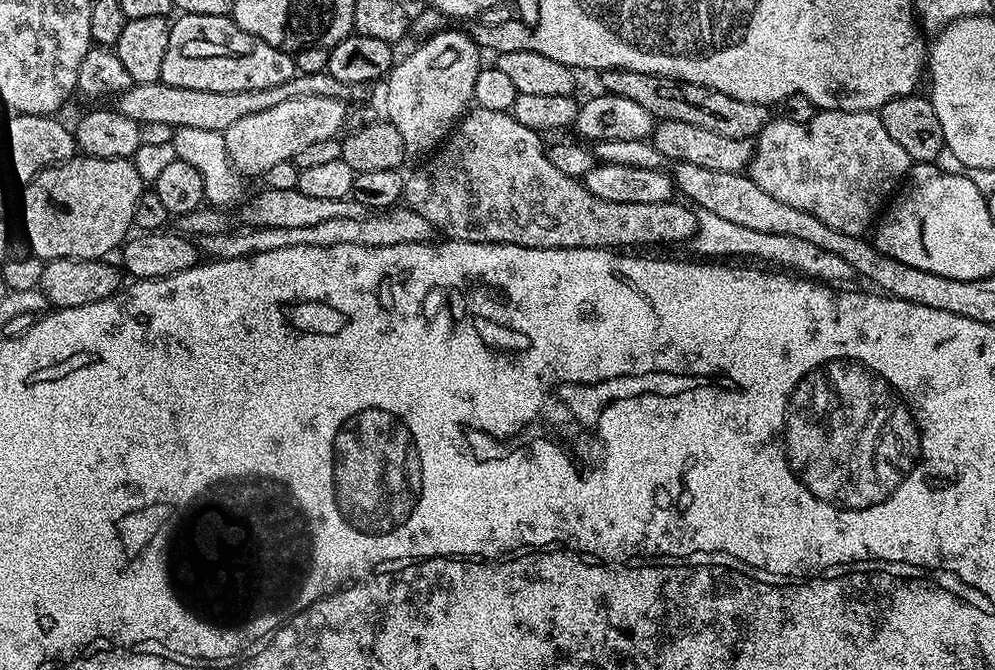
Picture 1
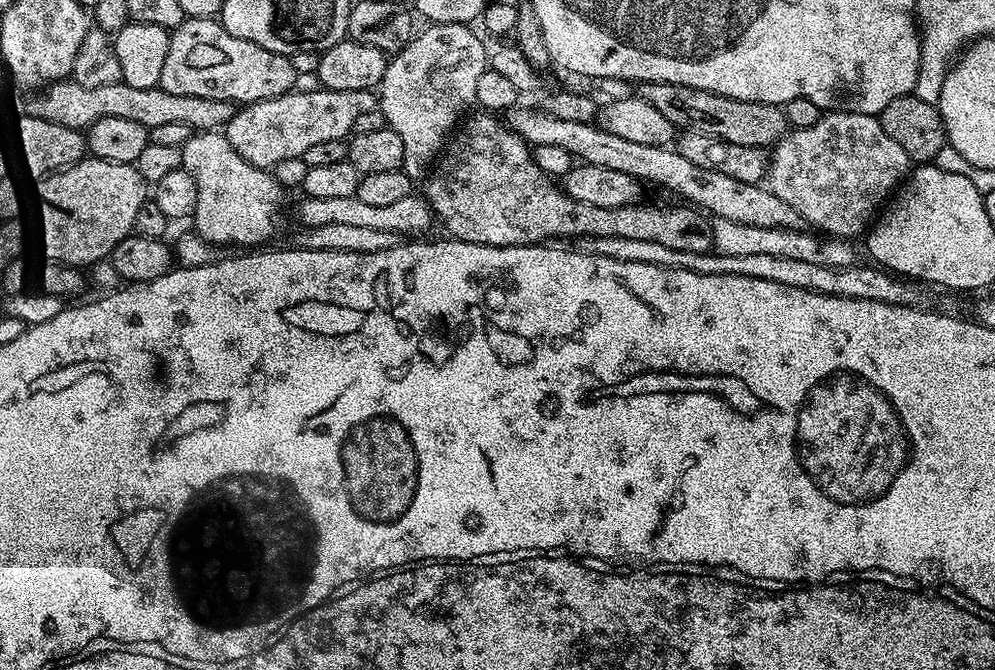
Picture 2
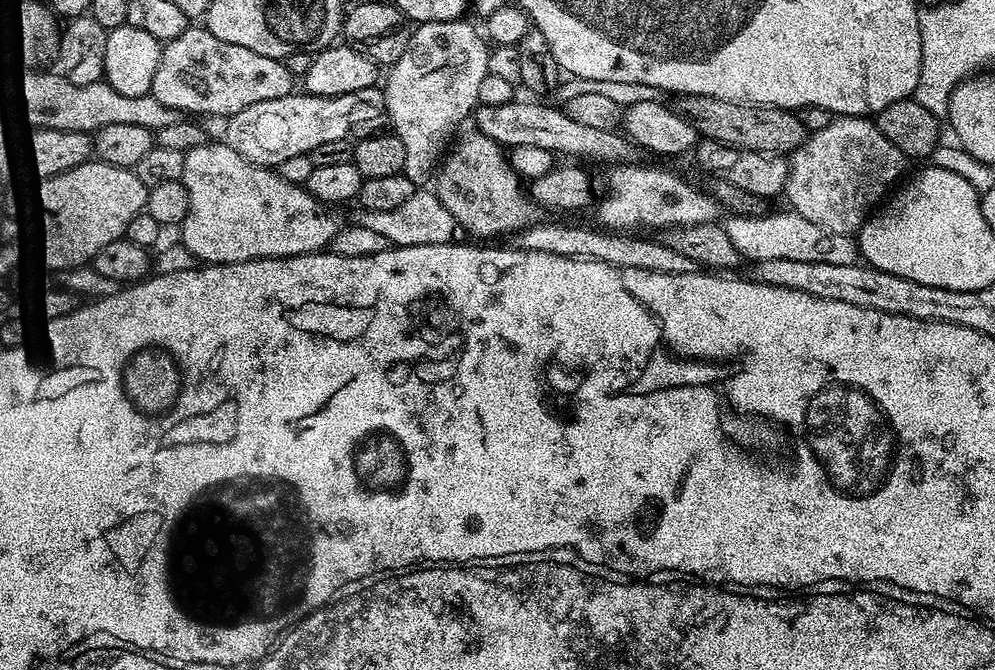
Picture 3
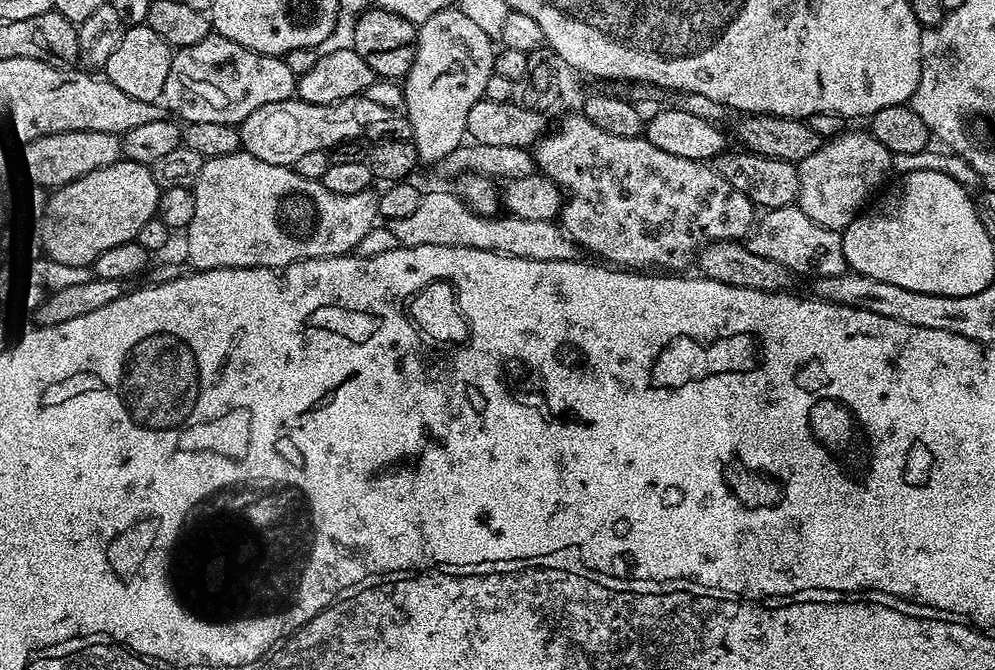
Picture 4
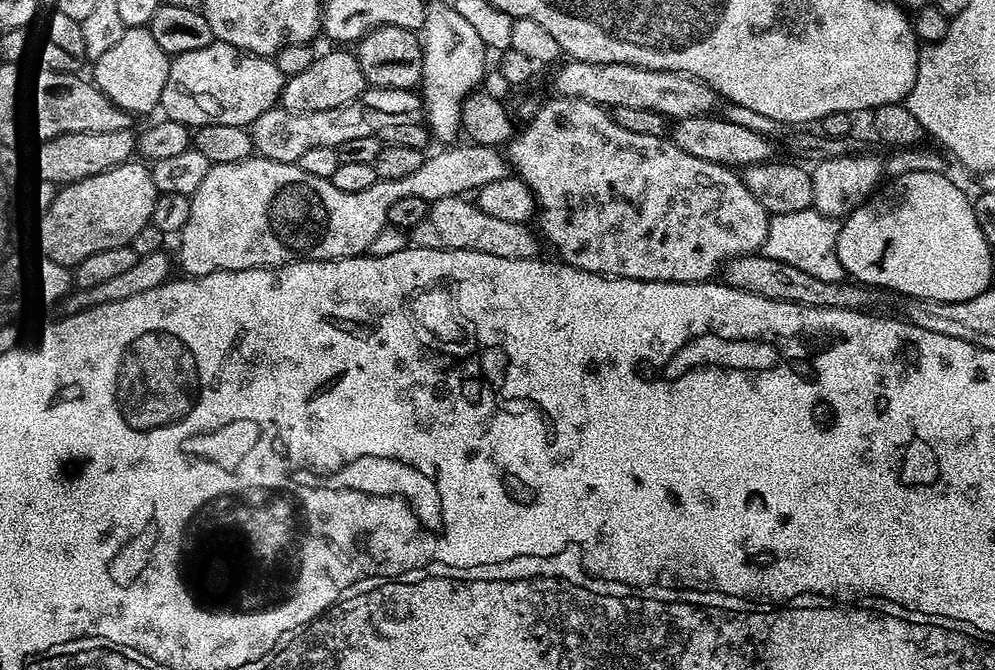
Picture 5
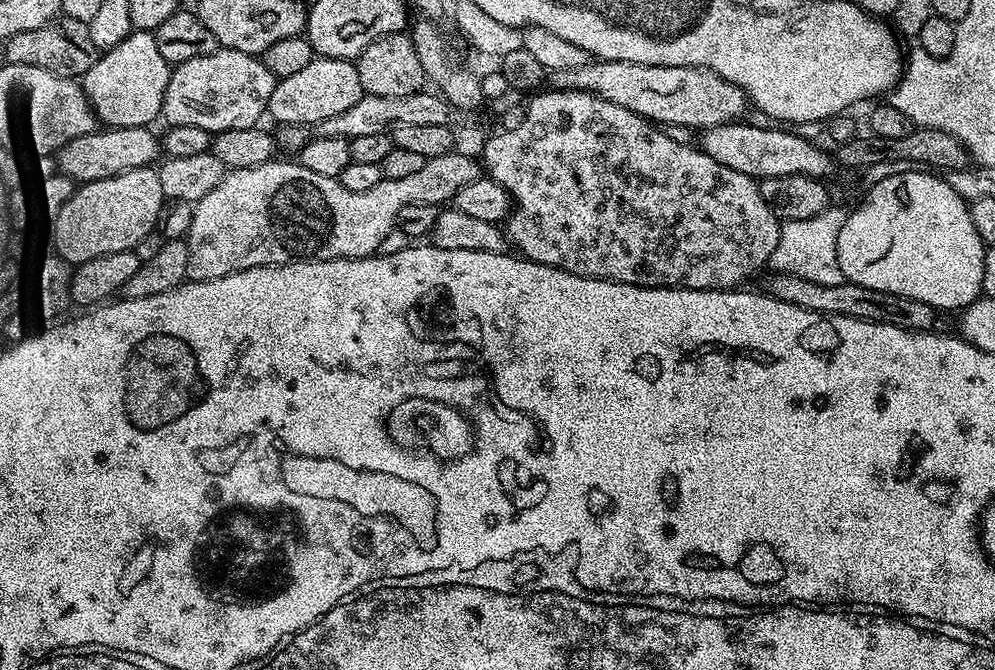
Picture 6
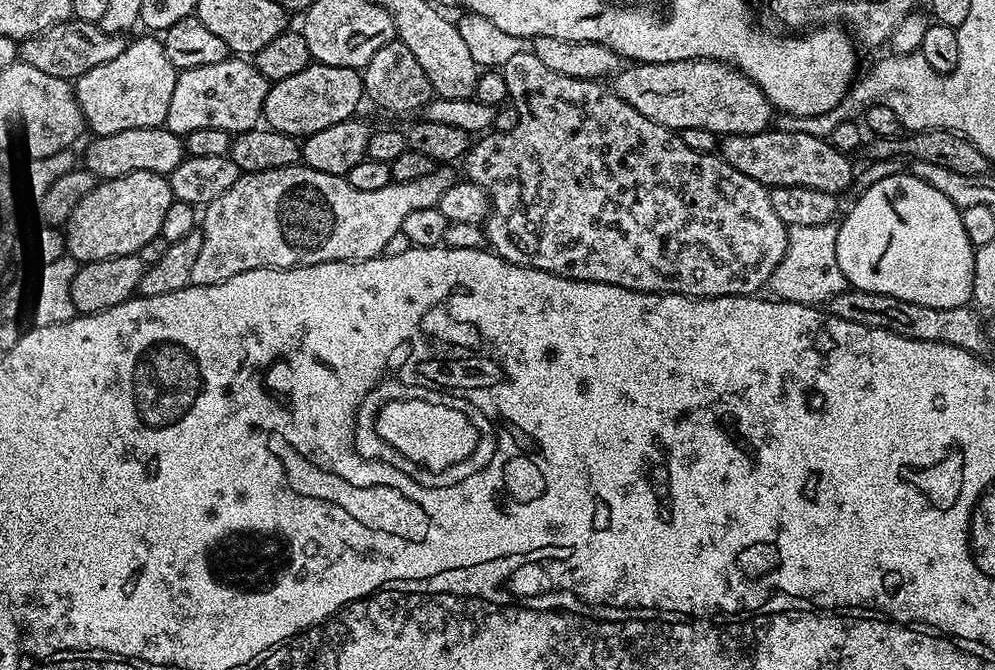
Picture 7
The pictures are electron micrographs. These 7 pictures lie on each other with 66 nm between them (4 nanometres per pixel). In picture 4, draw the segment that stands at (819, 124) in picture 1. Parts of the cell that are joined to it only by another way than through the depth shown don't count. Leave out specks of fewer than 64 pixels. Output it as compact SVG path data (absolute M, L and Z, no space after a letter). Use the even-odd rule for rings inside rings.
M845 130L839 136L831 137L814 154L798 164L798 206L802 214L818 222L818 226L826 226L830 230L843 233L850 226L850 222L854 222L854 218L865 211L873 197L885 187L884 179L893 171L893 155L868 130Z

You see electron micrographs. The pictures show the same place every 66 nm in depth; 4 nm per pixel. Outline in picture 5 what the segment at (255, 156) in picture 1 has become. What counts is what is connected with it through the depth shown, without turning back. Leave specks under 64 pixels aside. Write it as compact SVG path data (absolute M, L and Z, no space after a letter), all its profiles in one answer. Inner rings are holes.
M365 87L359 100L334 110L317 112L291 112L282 106L266 110L251 124L252 144L259 155L274 162L295 164L314 146L330 146L339 149L341 144L350 142L350 138L378 136L379 130L388 124L395 124L402 119L418 123L425 119L424 102L413 89L390 90L389 88Z

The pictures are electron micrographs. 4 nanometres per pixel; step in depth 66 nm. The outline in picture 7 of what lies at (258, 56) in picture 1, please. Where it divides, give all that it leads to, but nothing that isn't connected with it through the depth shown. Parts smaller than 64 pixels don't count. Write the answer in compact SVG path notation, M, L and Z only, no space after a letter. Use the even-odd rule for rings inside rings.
M229 58L214 66L185 68L176 77L174 98L170 98L166 127L177 134L203 130L206 126L214 126L217 130L226 130L229 134L245 132L261 123L269 87L270 81L257 70L255 63L248 58Z

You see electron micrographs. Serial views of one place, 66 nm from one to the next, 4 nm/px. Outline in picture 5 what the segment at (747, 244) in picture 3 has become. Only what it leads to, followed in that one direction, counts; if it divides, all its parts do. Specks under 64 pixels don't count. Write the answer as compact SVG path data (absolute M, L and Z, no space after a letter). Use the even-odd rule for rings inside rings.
M815 207L798 210L794 214L772 216L768 222L763 255L775 258L778 262L787 262L790 266L798 266L798 270L814 274L814 278L822 278L822 282L838 282L846 276L836 249L840 225L839 219L824 216Z

